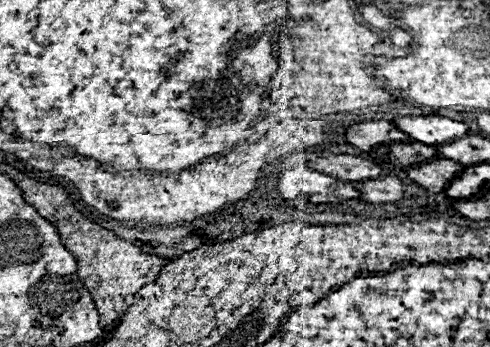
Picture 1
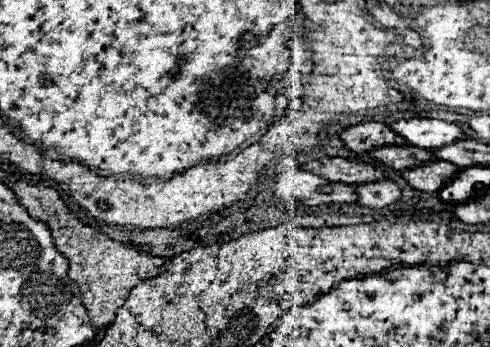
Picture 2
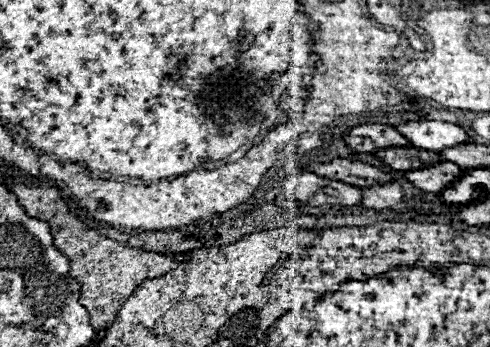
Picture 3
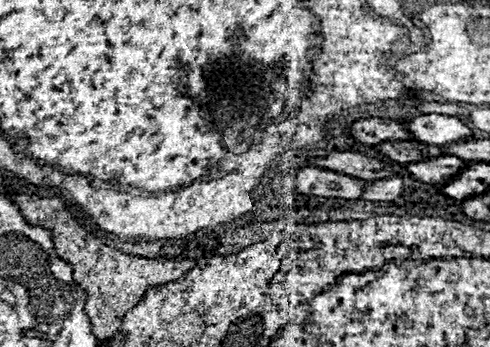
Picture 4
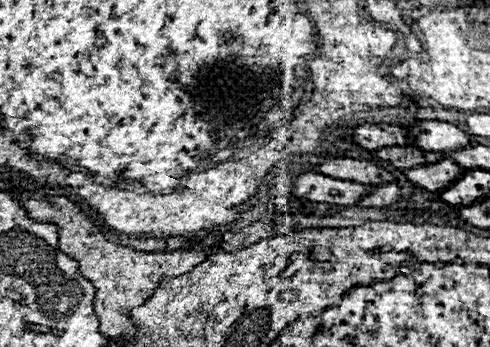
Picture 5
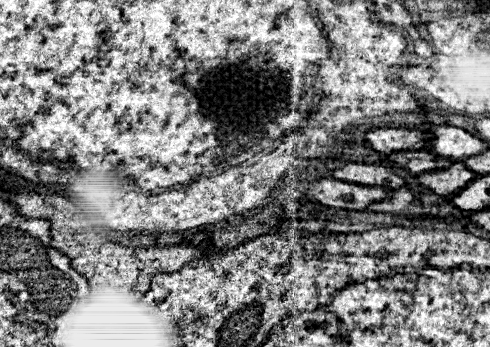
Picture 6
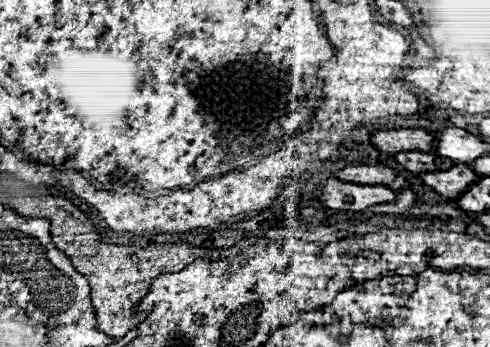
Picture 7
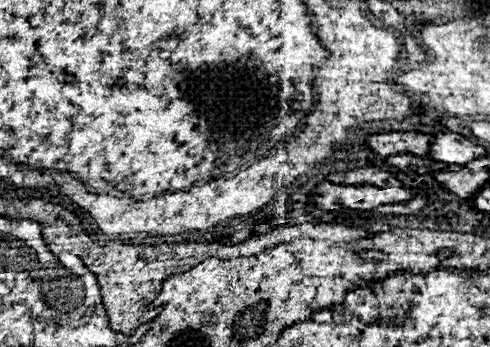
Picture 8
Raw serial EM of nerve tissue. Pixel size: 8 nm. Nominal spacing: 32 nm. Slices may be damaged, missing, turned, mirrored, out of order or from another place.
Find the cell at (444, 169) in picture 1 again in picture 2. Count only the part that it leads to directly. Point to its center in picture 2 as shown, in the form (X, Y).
(433, 178)

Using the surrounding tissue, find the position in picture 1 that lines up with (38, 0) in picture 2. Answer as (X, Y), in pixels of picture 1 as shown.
(29, 1)

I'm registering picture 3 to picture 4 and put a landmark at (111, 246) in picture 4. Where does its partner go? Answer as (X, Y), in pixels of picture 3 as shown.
(108, 238)

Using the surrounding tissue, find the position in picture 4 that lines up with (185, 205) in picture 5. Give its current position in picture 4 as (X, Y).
(180, 209)

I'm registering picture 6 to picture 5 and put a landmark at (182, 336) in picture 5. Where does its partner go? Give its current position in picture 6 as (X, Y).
(174, 332)

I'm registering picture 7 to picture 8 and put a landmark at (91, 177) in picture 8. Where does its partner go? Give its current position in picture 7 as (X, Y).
(101, 175)

